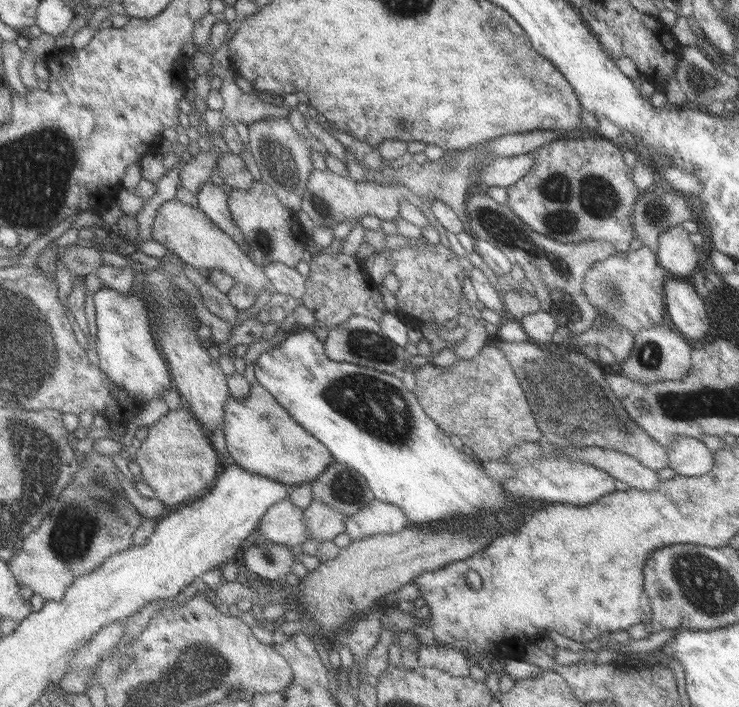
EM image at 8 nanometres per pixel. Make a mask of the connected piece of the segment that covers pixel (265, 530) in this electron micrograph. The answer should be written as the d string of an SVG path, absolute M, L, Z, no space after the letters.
M289 499L273 505L261 519L259 538L270 540L277 545L299 546L308 537L304 514Z

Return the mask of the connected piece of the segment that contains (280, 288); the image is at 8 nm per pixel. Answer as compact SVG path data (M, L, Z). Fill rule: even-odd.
M273 262L263 266L271 282L271 290L281 294L289 294L293 298L302 298L304 293L304 277L297 270L281 262Z

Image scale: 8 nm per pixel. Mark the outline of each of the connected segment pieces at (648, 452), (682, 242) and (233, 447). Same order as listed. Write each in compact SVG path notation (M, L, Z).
M529 342L495 344L517 377L525 394L536 427L543 440L559 448L595 447L615 450L657 472L667 467L665 447L651 439L627 415L617 397L611 393L601 366L581 353L557 353L552 346Z
M681 226L671 227L657 237L655 249L657 264L667 274L685 276L697 266L697 255L693 244L688 238L688 232Z
M259 382L251 387L245 401L233 396L227 401L223 433L234 464L281 484L311 484L335 461L329 451Z

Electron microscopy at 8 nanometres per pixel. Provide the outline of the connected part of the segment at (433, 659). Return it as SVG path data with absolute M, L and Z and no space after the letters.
M421 645L416 653L419 667L435 667L454 678L468 676L469 658L449 645Z

